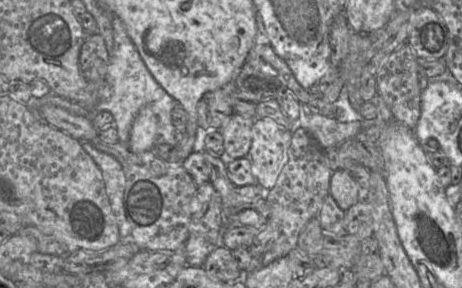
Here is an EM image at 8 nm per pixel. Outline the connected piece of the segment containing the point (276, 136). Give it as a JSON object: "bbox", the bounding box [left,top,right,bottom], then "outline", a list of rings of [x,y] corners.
{"bbox":[247,118,292,190],"outline":[[[255,118],[252,141],[247,158],[257,184],[264,190],[272,189],[288,160],[292,131],[271,118]]]}

